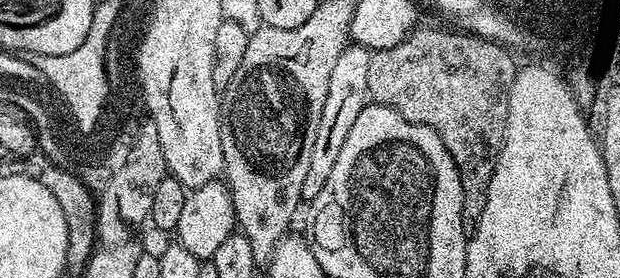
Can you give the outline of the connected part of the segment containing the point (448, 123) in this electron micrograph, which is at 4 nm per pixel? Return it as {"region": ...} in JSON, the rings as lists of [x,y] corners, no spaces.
{"region":[[[420,27],[410,31],[406,39],[399,41],[399,45],[372,52],[371,66],[367,69],[369,99],[395,109],[395,113],[407,117],[407,121],[427,125],[427,129],[435,129],[435,133],[439,133],[459,173],[463,189],[463,225],[466,229],[472,229],[483,213],[483,205],[487,205],[491,173],[505,140],[509,87],[517,76],[519,67],[518,64],[513,64],[513,55],[504,46],[490,39],[462,33],[457,29],[436,31],[433,27]]]}

